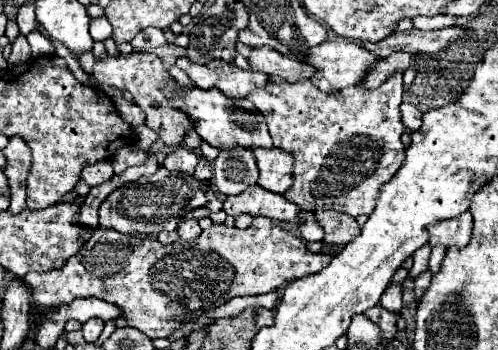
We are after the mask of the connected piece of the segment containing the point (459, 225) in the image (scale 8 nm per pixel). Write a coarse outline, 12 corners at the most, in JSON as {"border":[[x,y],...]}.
{"border":[[464,212],[430,226],[428,244],[464,248],[472,214]]}

